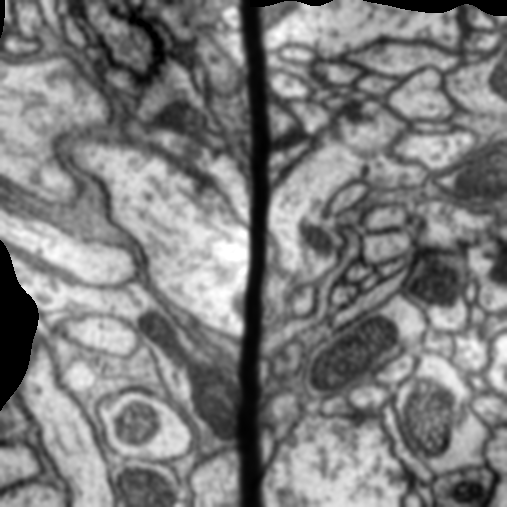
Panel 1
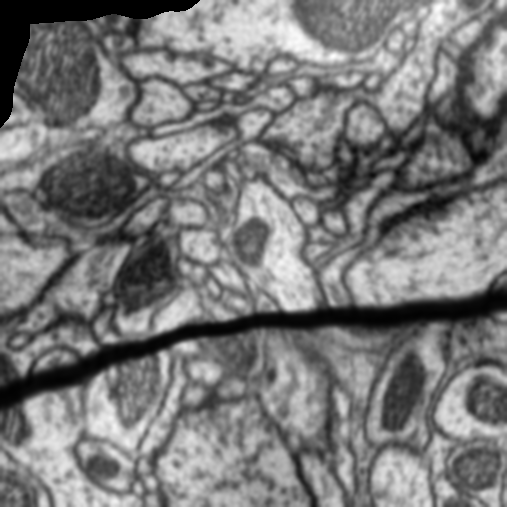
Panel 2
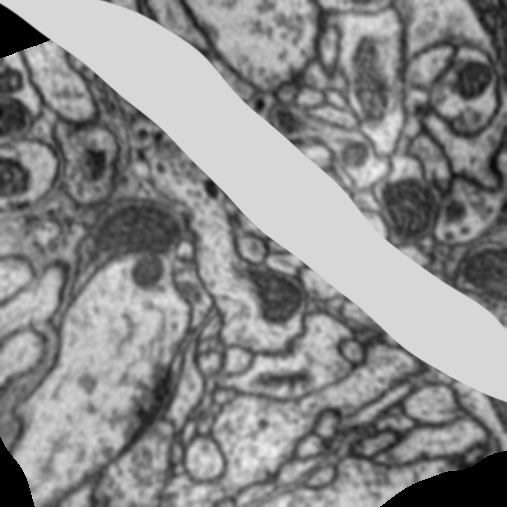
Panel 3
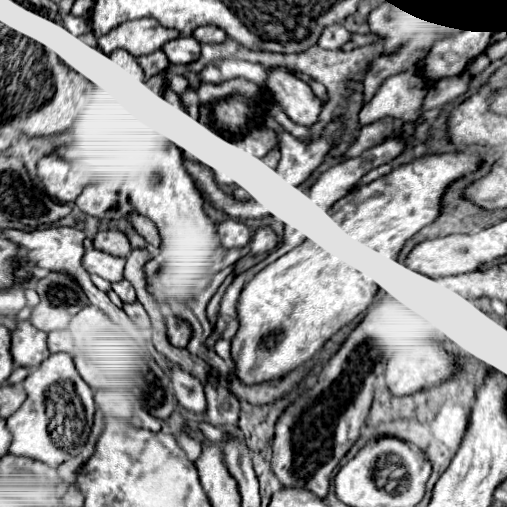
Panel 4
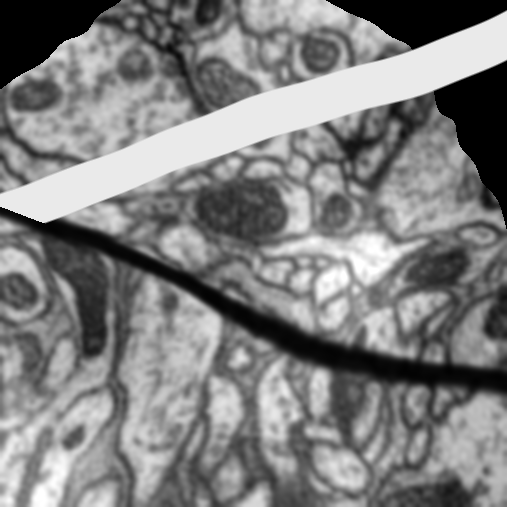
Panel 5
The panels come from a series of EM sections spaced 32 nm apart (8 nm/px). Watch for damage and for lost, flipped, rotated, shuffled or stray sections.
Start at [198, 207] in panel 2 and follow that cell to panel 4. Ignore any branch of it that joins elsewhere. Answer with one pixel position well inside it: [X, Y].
[117, 244]

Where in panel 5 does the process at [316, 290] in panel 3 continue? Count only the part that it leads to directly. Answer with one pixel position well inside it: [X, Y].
[333, 280]

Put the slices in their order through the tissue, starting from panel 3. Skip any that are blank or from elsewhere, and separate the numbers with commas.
3, 2, 1, 4, 5

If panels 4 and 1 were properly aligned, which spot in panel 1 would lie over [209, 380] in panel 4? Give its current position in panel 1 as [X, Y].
[265, 347]

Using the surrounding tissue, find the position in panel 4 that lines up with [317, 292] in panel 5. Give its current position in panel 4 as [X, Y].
[117, 268]

